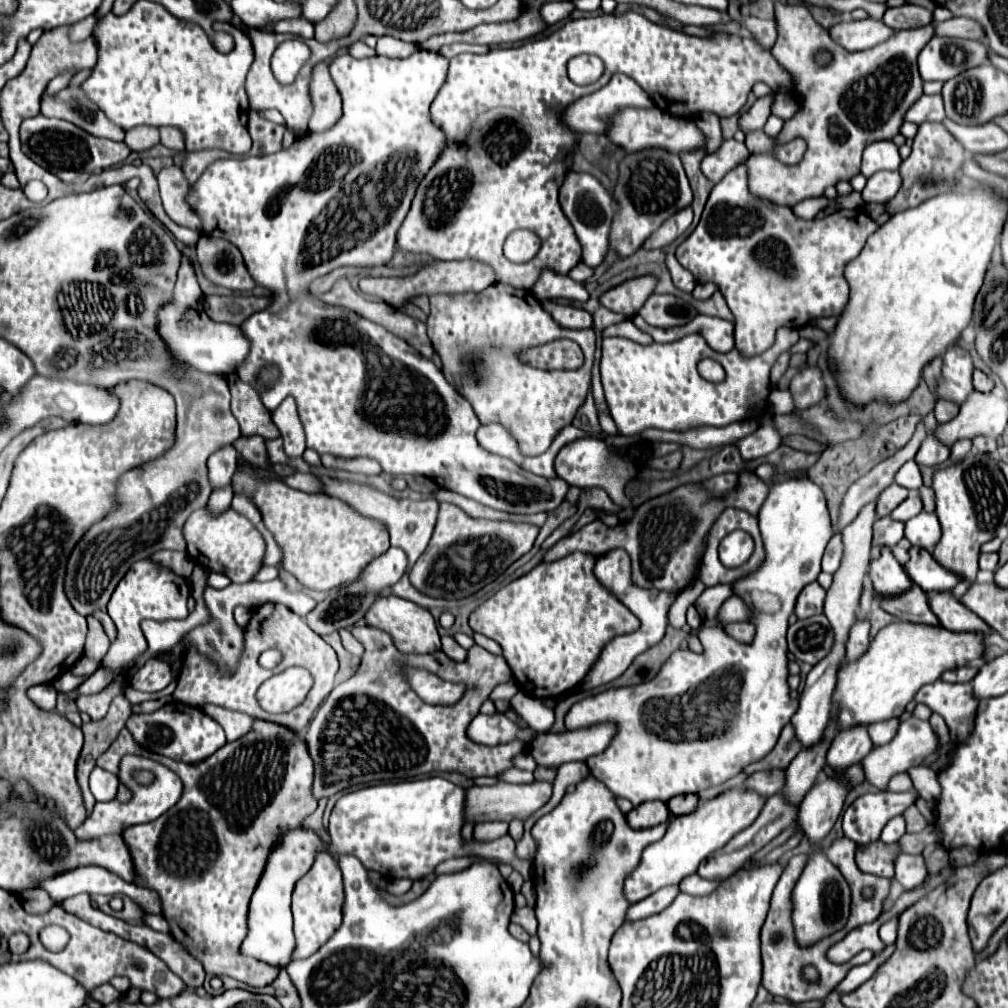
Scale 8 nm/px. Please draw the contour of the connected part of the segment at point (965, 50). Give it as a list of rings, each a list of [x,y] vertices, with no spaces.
[[[932,37],[918,55],[918,67],[924,81],[948,81],[966,69],[988,63],[988,45],[972,39]]]

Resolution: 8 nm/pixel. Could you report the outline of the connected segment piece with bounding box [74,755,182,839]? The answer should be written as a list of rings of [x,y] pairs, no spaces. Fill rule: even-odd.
[[[126,755],[122,759],[122,765],[120,765],[120,781],[124,781],[124,785],[134,793],[132,801],[120,803],[118,799],[114,799],[114,801],[108,801],[108,803],[96,803],[92,813],[86,817],[86,821],[74,831],[74,835],[78,839],[96,839],[96,837],[102,837],[102,835],[114,835],[114,833],[122,833],[130,825],[150,823],[150,821],[158,819],[162,813],[166,813],[172,805],[176,805],[176,801],[182,795],[182,781],[180,781],[180,777],[176,777],[176,773],[172,773],[164,765],[160,765],[156,761],[150,761],[146,757]],[[136,771],[150,771],[154,775],[154,781],[150,785],[140,785],[132,777]]]

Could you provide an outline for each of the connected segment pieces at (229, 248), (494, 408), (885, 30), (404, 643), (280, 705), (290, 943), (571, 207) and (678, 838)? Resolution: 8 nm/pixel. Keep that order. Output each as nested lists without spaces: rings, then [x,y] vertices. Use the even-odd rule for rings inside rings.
[[[202,235],[196,251],[198,263],[212,283],[240,291],[250,291],[256,287],[238,247],[230,245],[228,241]]]
[[[494,283],[482,293],[458,293],[458,295],[432,295],[430,297],[430,315],[426,319],[428,327],[428,337],[436,349],[436,353],[442,359],[442,371],[446,379],[458,389],[462,397],[466,397],[480,423],[500,423],[504,425],[510,435],[518,441],[520,453],[534,457],[544,453],[554,435],[572,423],[576,417],[576,411],[580,405],[586,401],[586,395],[590,391],[590,371],[594,363],[594,353],[596,350],[596,335],[593,329],[584,331],[572,331],[572,329],[562,329],[540,305],[540,301],[530,293],[522,289],[514,289],[504,283]],[[568,337],[576,341],[582,351],[584,351],[584,365],[576,371],[542,371],[534,367],[526,367],[520,363],[516,353],[520,353],[526,347],[536,347],[550,343],[552,339]]]
[[[864,19],[864,21],[840,21],[836,25],[832,25],[828,29],[830,37],[834,43],[840,43],[842,47],[846,47],[848,51],[864,51],[870,49],[882,41],[886,41],[886,37],[890,37],[890,33],[894,33],[894,29],[890,29],[888,25],[884,25],[878,19]]]
[[[388,595],[388,597],[380,597],[366,613],[364,617],[366,625],[382,629],[386,633],[392,635],[398,651],[402,653],[434,653],[440,649],[440,635],[436,631],[436,621],[430,615],[428,609],[420,607],[412,601],[400,599],[396,595]],[[406,629],[408,629],[408,639],[406,639]],[[414,629],[414,635],[410,635],[410,631]]]
[[[288,667],[266,679],[256,691],[256,699],[268,713],[288,713],[306,699],[312,683],[314,681],[308,669]]]
[[[310,829],[290,831],[280,837],[280,843],[270,855],[264,875],[250,901],[248,935],[242,943],[242,953],[276,967],[286,967],[292,961],[296,943],[294,943],[294,931],[292,931],[290,895],[296,881],[312,867],[316,851],[320,851],[320,837]]]
[[[568,171],[566,179],[560,187],[560,205],[568,221],[572,223],[580,245],[582,245],[582,261],[590,267],[596,267],[602,263],[604,255],[608,253],[608,233],[610,233],[610,223],[614,217],[614,207],[612,207],[612,197],[608,191],[602,187],[602,183],[588,175],[588,173],[574,173]]]
[[[744,787],[728,789],[714,799],[700,803],[692,813],[674,817],[668,823],[666,835],[658,843],[644,849],[638,869],[634,869],[634,873],[630,873],[630,877],[626,877],[626,885],[624,885],[626,899],[630,903],[638,903],[638,901],[646,899],[648,895],[656,893],[658,889],[662,889],[666,885],[676,885],[684,877],[696,873],[698,865],[710,853],[714,853],[722,845],[726,845],[736,833],[740,833],[742,829],[750,827],[754,823],[754,817],[758,817],[764,803],[766,803],[766,799],[762,799],[762,795],[758,797],[758,793],[754,793],[750,789],[744,789]]]

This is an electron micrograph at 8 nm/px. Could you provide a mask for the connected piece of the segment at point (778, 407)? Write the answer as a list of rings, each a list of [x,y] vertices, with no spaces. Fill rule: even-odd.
[[[772,391],[768,397],[768,403],[774,413],[792,413],[794,411],[794,401],[790,391]]]

